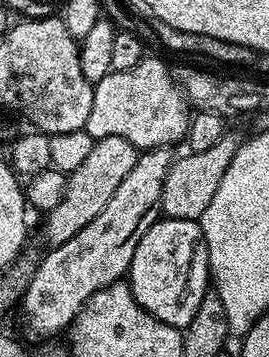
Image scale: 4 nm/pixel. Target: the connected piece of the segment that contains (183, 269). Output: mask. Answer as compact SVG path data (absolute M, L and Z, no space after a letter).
M158 219L136 245L128 283L136 302L140 302L148 314L168 326L185 330L211 283L210 255L201 223L196 220Z

